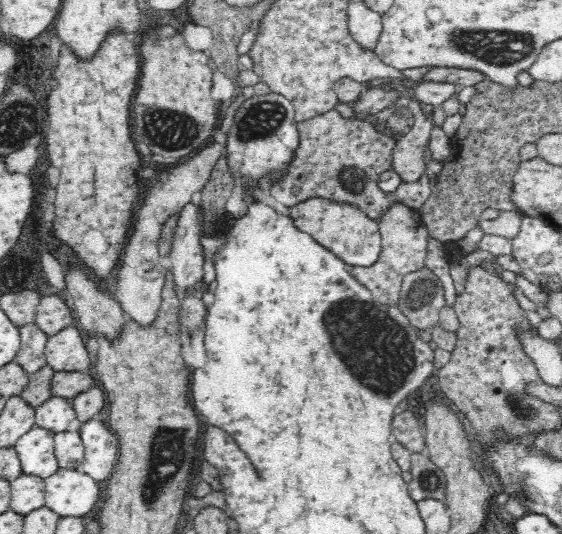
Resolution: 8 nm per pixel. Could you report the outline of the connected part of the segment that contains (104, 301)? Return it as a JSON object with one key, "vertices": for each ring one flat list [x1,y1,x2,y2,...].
{"vertices":[[73,268,65,276,65,281,66,291,69,292,69,296,73,300,73,310,75,310,75,318,79,322,81,333,86,337,91,336,91,338,104,336,110,344,113,344,121,336,127,320,127,316,116,301,114,293,100,290,93,280,89,280,88,276,81,272,81,268]]}

